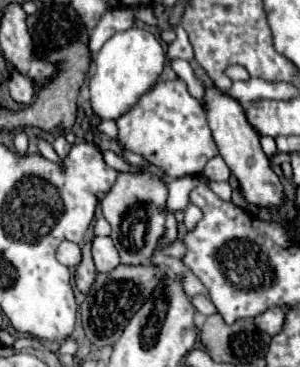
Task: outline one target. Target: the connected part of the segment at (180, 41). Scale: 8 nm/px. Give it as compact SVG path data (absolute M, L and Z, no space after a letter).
M181 25L175 27L175 41L169 45L169 51L167 51L167 57L169 59L185 59L185 61L193 61L193 47L187 39L187 33Z

